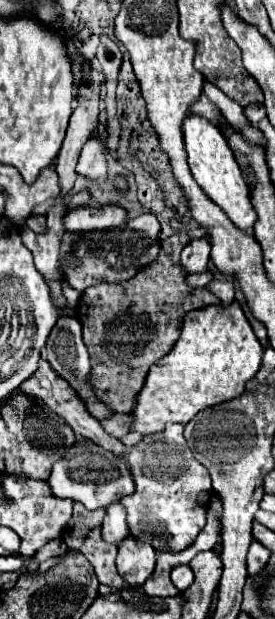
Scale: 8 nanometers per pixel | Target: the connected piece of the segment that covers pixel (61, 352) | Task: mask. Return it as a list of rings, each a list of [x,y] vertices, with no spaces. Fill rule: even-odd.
[[[60,316],[60,318],[56,320],[56,324],[54,324],[54,328],[52,328],[52,332],[50,332],[48,340],[46,340],[46,360],[52,364],[52,368],[54,368],[60,376],[64,376],[64,380],[68,380],[70,386],[76,388],[76,392],[78,392],[80,398],[84,400],[88,412],[90,412],[96,420],[102,420],[102,418],[106,418],[106,416],[112,414],[108,408],[104,408],[104,406],[98,404],[96,396],[92,396],[90,384],[86,382],[88,372],[90,372],[90,360],[88,360],[88,350],[86,350],[84,342],[82,342],[82,328],[80,328],[80,322],[76,320],[76,316]]]

